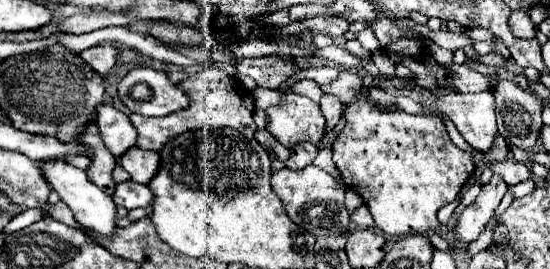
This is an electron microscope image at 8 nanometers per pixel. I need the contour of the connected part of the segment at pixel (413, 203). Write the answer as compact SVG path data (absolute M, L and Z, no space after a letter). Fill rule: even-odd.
M366 98L348 104L344 116L346 126L332 144L334 164L348 188L362 196L376 226L386 236L434 232L440 226L436 212L458 198L474 172L470 152L454 146L444 122L434 116L382 112Z

